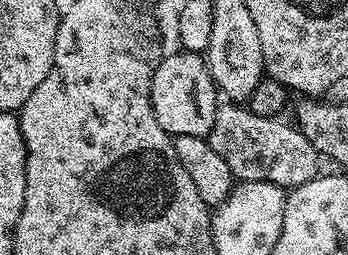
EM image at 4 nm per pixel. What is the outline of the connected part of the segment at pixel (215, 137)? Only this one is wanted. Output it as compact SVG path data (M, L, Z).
M223 101L215 108L213 129L205 138L216 153L221 153L221 157L225 157L225 165L229 165L236 180L244 183L272 183L290 189L297 185L305 185L305 181L313 181L320 174L321 156L317 149L313 149L313 145L309 145L309 137L305 137L305 133L301 133L299 128L290 122L283 122L282 118L257 117L257 113L238 102Z

